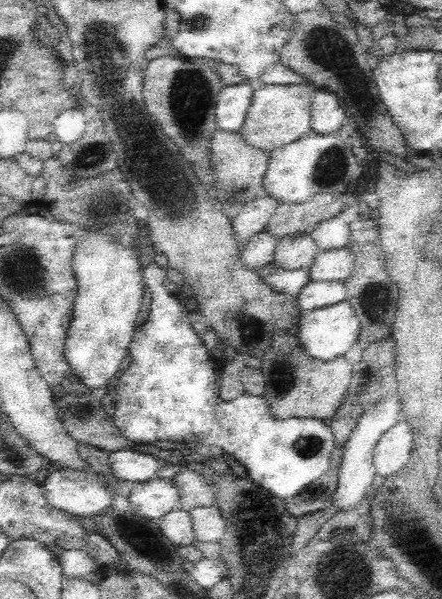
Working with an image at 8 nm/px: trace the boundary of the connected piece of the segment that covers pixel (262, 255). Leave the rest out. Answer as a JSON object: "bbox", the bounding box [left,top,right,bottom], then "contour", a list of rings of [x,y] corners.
{"bbox":[241,232,278,272],"contour":[[[260,232],[256,236],[252,236],[241,250],[241,260],[244,267],[250,271],[258,272],[271,264],[274,260],[275,246],[278,239],[269,234],[269,232]]]}

